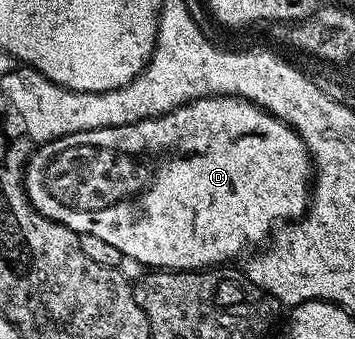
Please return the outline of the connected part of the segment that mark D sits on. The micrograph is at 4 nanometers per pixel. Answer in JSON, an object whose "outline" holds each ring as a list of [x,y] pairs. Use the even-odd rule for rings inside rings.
{"outline":[[[237,96],[229,97],[225,99],[220,106],[220,110],[224,114],[217,114],[216,111],[210,110],[210,102],[205,98],[196,98],[192,102],[186,103],[185,106],[177,106],[175,110],[170,110],[167,114],[161,114],[159,118],[142,118],[139,122],[130,122],[127,126],[105,126],[104,128],[96,128],[95,130],[89,130],[88,132],[76,132],[75,134],[69,134],[68,136],[60,136],[56,140],[51,142],[43,142],[37,147],[38,150],[34,155],[31,156],[30,160],[25,163],[25,188],[27,196],[30,198],[30,202],[34,205],[35,209],[40,211],[44,216],[48,217],[49,220],[58,221],[60,225],[68,227],[69,230],[74,231],[75,234],[91,234],[92,236],[100,236],[100,240],[108,240],[108,244],[113,244],[115,248],[120,248],[120,252],[127,259],[133,260],[139,264],[147,264],[146,262],[151,262],[151,267],[158,268],[171,258],[171,263],[180,264],[183,270],[204,270],[207,268],[217,267],[219,264],[229,263],[231,260],[229,258],[234,258],[237,256],[241,250],[246,250],[249,246],[254,246],[253,248],[258,248],[263,245],[271,237],[272,231],[279,225],[279,223],[286,224],[291,220],[297,220],[303,217],[307,206],[309,205],[309,199],[311,195],[311,184],[312,184],[312,166],[309,161],[306,161],[308,156],[308,151],[306,148],[306,143],[303,142],[300,135],[297,134],[295,130],[290,129],[281,118],[275,118],[274,115],[270,114],[269,111],[263,110],[261,106],[256,105],[255,102],[249,102],[247,98],[240,98]],[[233,116],[238,120],[251,120],[251,122],[246,122],[243,124],[242,128],[238,126],[230,127],[230,119]]]}

